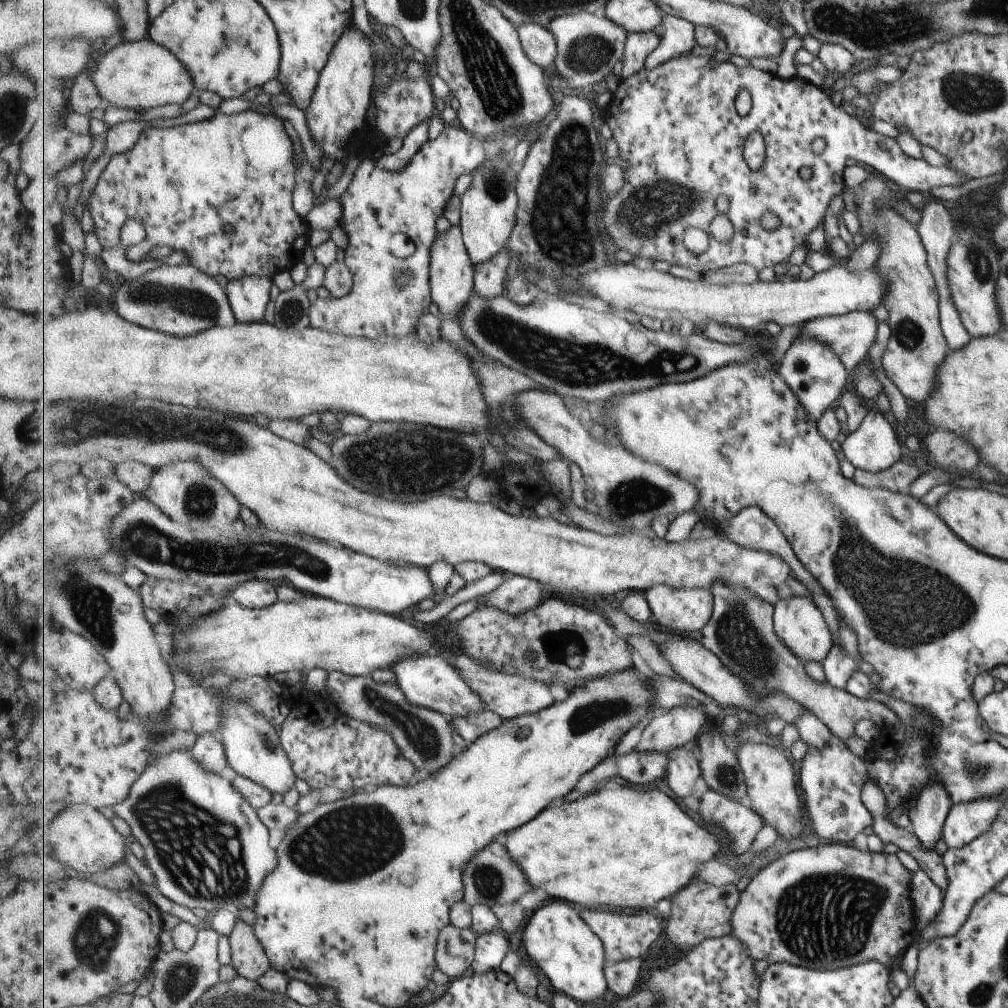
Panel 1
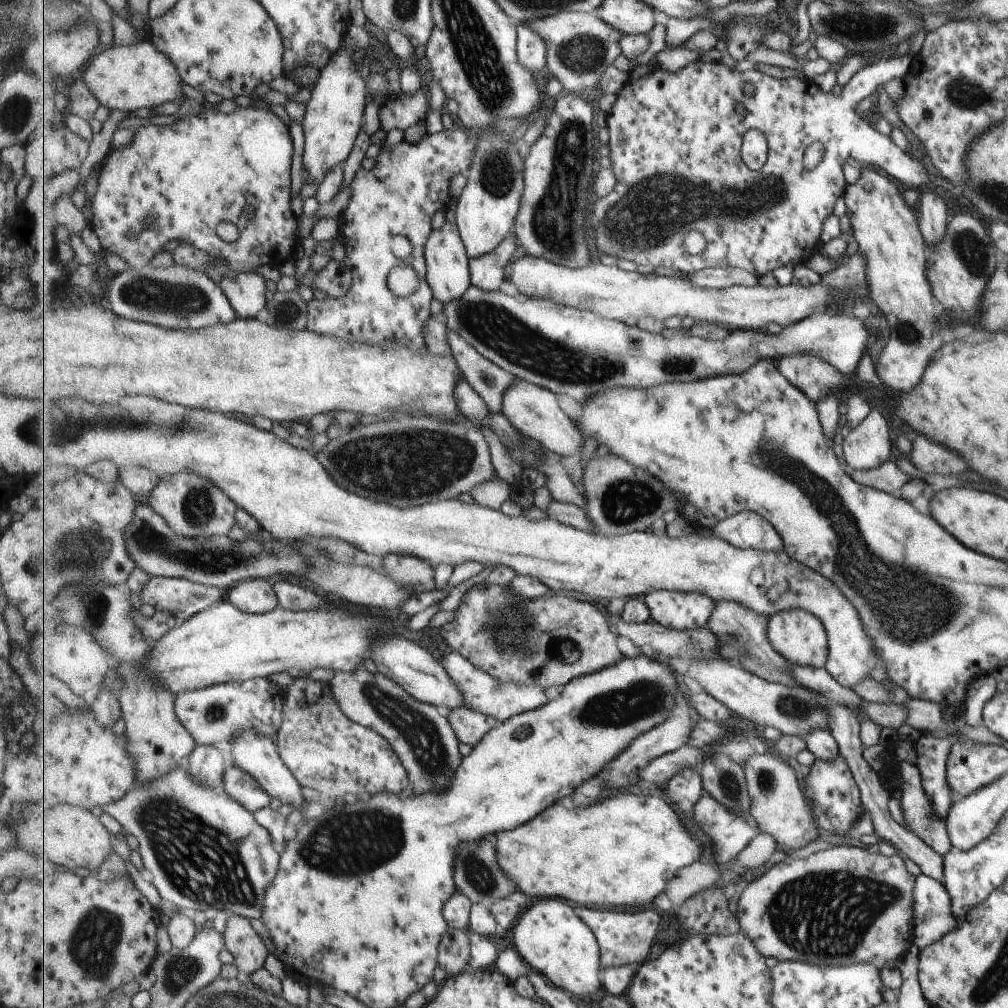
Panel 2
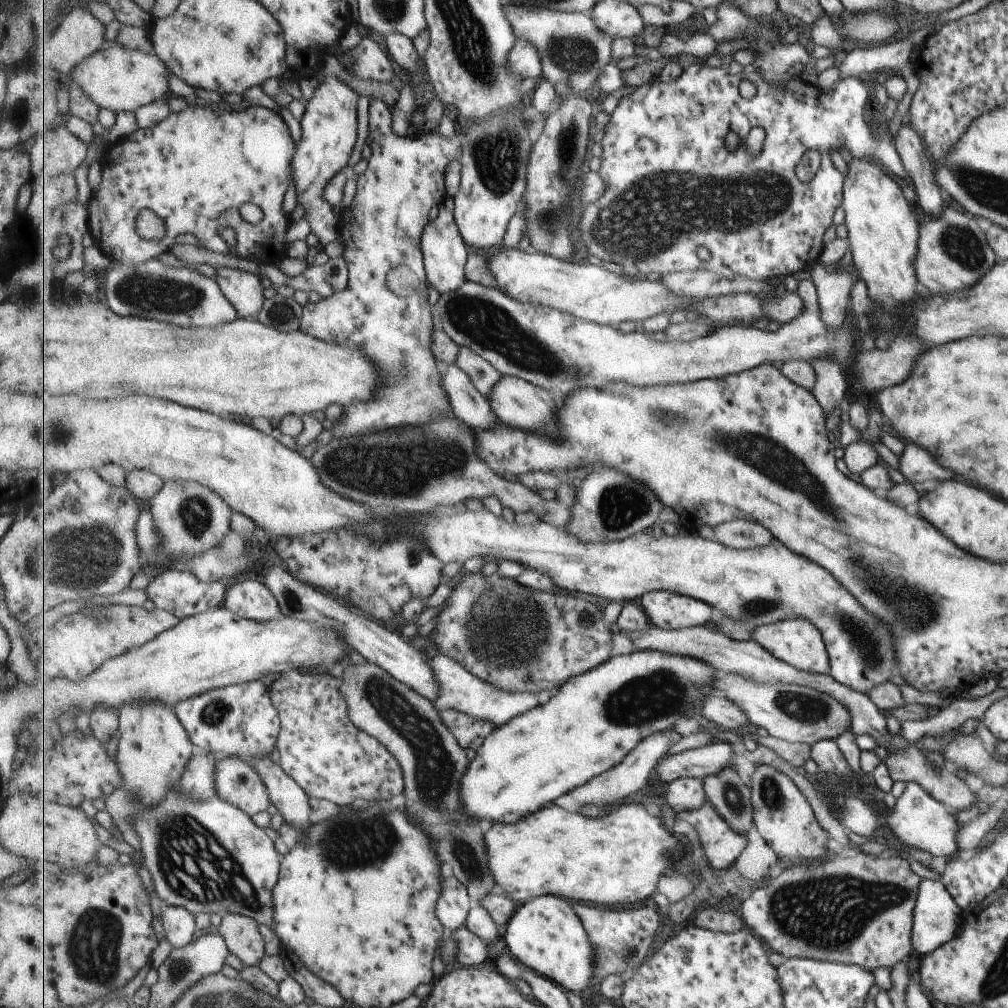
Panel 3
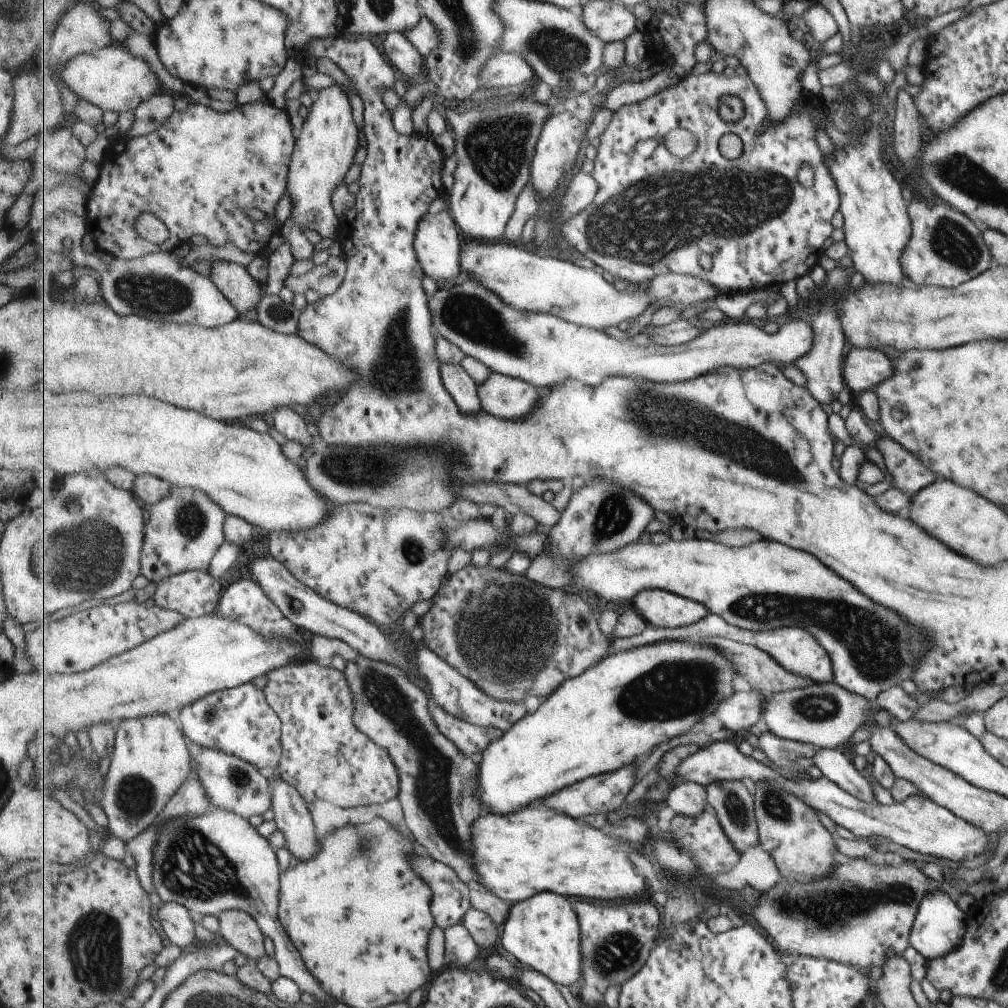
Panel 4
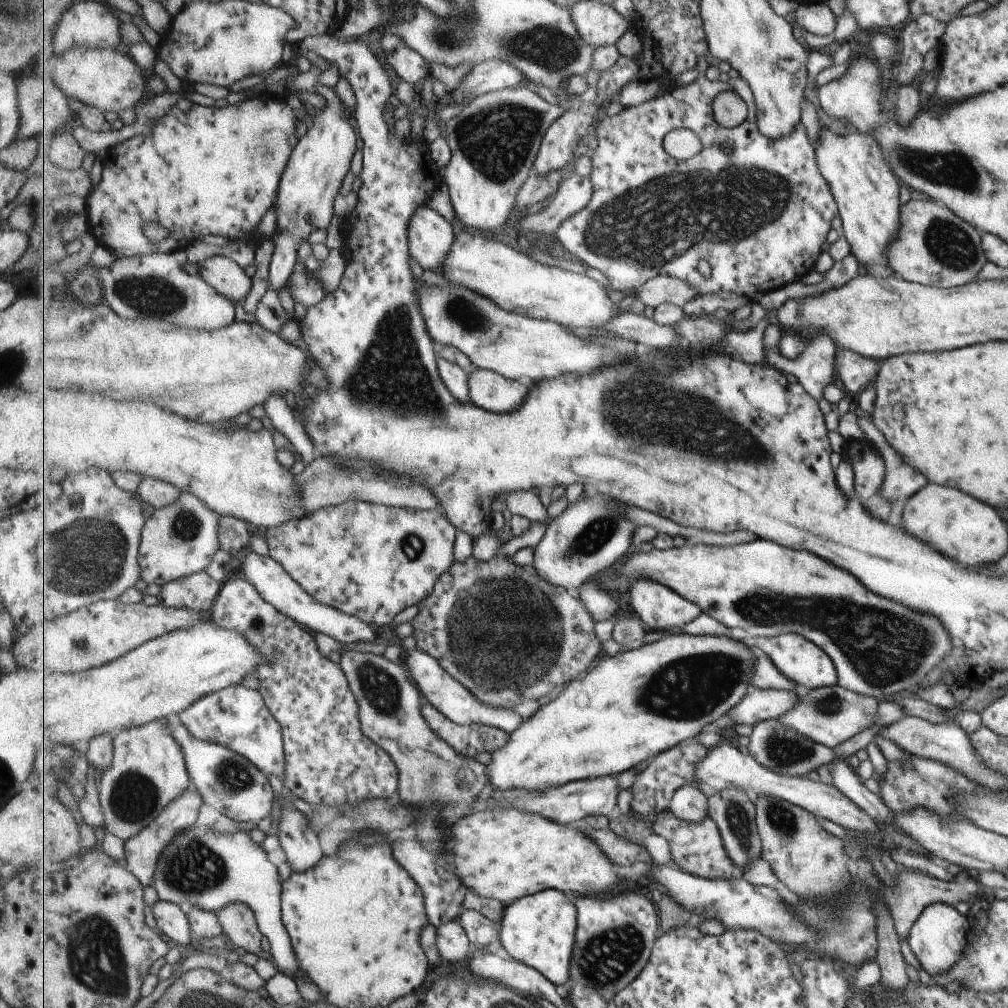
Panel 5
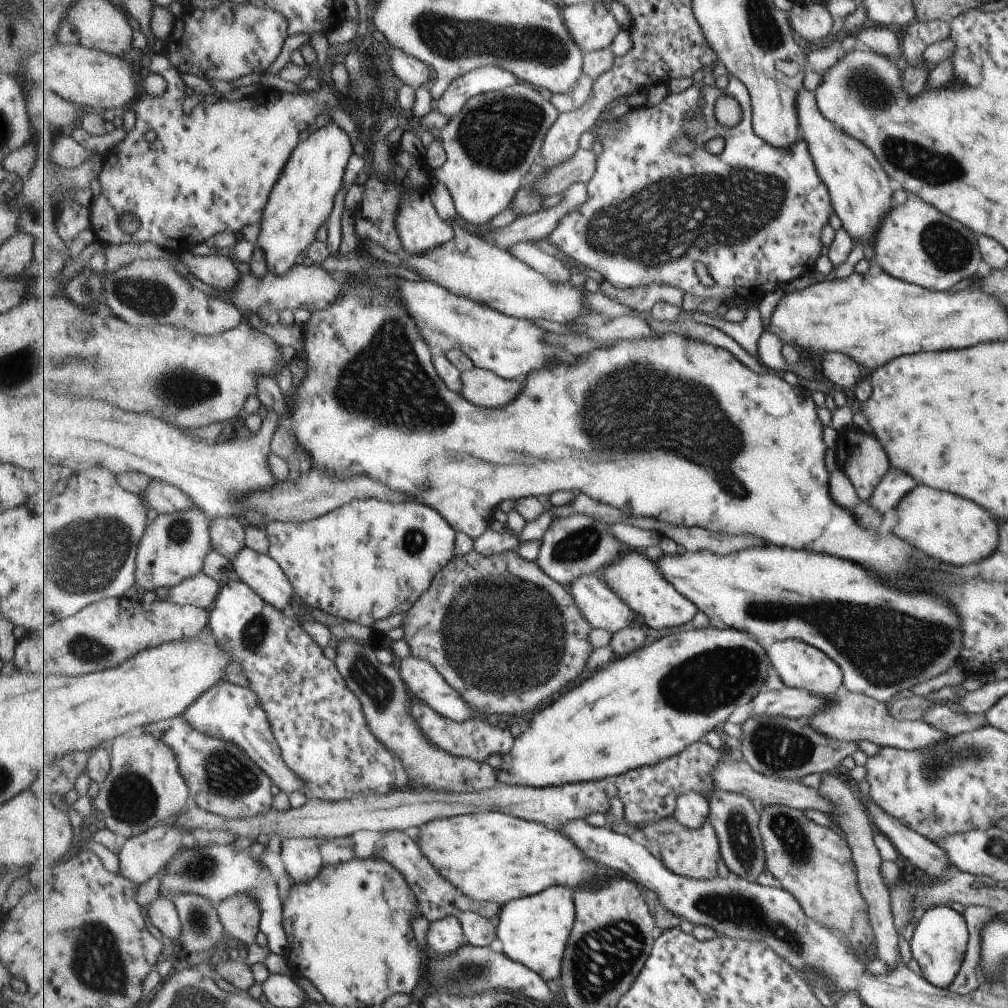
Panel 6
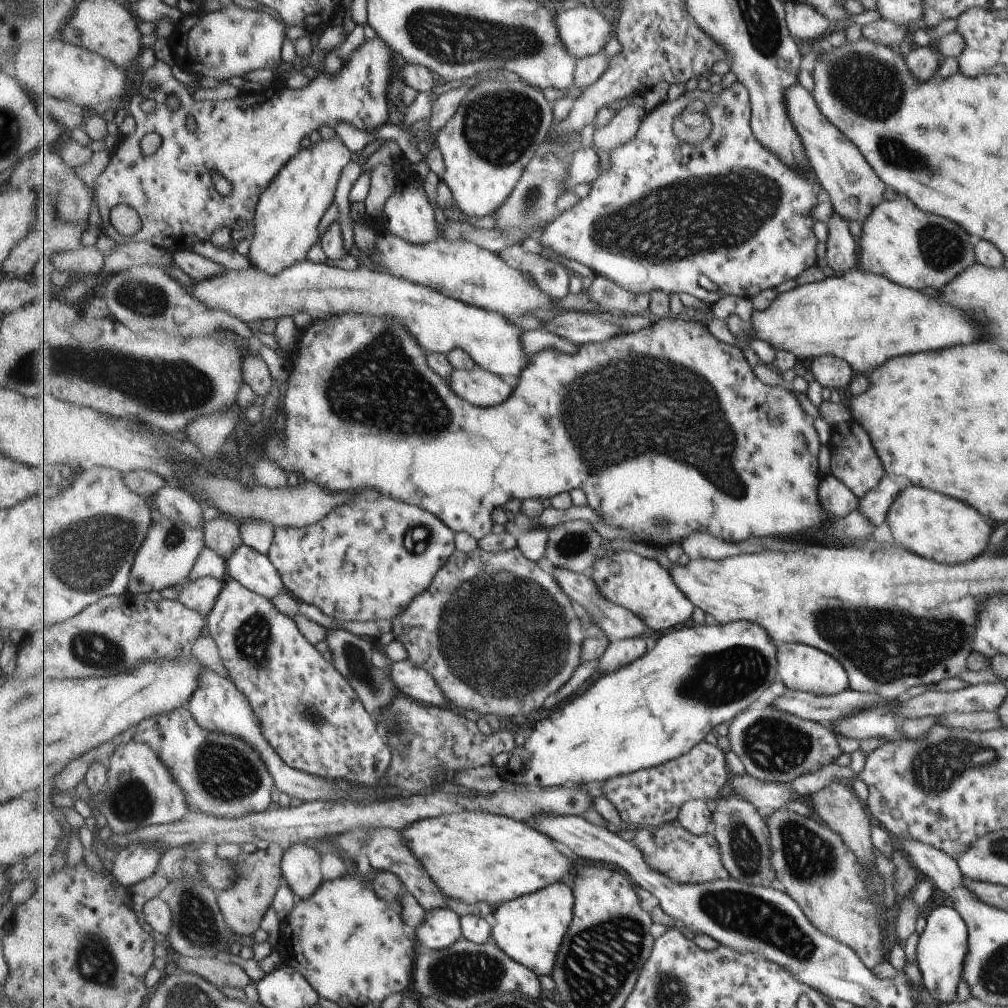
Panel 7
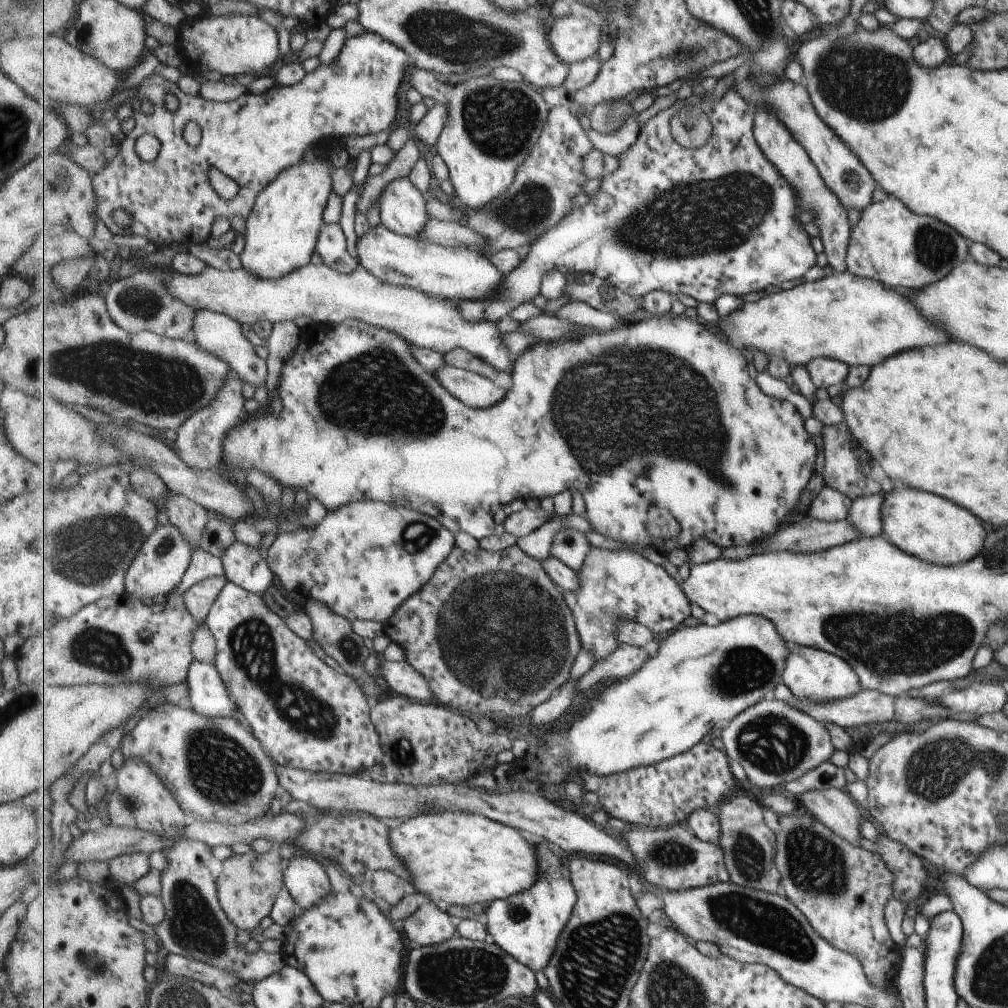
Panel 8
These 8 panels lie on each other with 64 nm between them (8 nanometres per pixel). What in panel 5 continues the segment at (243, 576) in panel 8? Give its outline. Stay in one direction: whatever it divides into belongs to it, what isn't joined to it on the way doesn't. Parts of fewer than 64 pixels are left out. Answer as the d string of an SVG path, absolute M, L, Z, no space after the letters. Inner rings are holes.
M255 551L247 554L243 560L243 571L245 578L258 587L262 596L270 601L276 608L281 609L286 616L292 617L302 626L318 632L325 632L328 636L333 636L336 640L344 644L358 644L358 642L377 642L382 639L384 631L374 628L366 621L358 617L343 613L341 610L330 605L322 604L313 596L310 596L306 589L286 570L285 565L280 564L270 555L261 555Z

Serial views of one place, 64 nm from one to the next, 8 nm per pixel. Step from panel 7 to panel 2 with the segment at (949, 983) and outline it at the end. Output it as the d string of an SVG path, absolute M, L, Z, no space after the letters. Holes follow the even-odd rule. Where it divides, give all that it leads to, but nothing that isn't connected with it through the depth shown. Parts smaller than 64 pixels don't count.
M924 874L916 878L912 942L921 951L953 931L958 922L946 887Z

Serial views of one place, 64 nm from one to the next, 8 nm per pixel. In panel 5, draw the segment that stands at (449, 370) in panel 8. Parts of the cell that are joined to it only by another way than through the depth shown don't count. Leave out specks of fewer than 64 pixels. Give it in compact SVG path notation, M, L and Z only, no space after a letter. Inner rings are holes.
M482 367L475 368L470 373L471 400L478 406L492 412L507 413L520 408L529 399L531 388L518 379L509 379L499 372Z

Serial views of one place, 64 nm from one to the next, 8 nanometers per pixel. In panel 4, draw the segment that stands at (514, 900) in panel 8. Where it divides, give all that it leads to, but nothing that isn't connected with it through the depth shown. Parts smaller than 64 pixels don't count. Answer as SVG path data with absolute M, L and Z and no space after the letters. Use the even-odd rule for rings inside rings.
M548 891L515 903L503 926L502 942L524 966L543 972L560 986L576 990L583 981L586 954L581 919L568 896Z

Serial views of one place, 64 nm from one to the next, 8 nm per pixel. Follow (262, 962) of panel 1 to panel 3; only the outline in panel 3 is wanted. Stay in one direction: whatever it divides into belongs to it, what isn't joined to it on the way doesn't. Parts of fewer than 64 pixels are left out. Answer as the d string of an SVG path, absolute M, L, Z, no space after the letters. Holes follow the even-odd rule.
M244 913L224 914L220 934L227 940L232 953L246 966L259 965L266 956L266 940L260 932L260 923Z

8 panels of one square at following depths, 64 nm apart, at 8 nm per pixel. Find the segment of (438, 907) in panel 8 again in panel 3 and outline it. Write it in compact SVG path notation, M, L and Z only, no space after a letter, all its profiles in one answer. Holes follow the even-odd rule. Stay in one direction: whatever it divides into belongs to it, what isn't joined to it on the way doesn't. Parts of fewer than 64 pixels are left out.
M466 926L457 931L450 932L450 936L459 943L459 953L457 962L464 966L480 966L488 962L490 958L490 948L485 940L482 940L472 929Z

